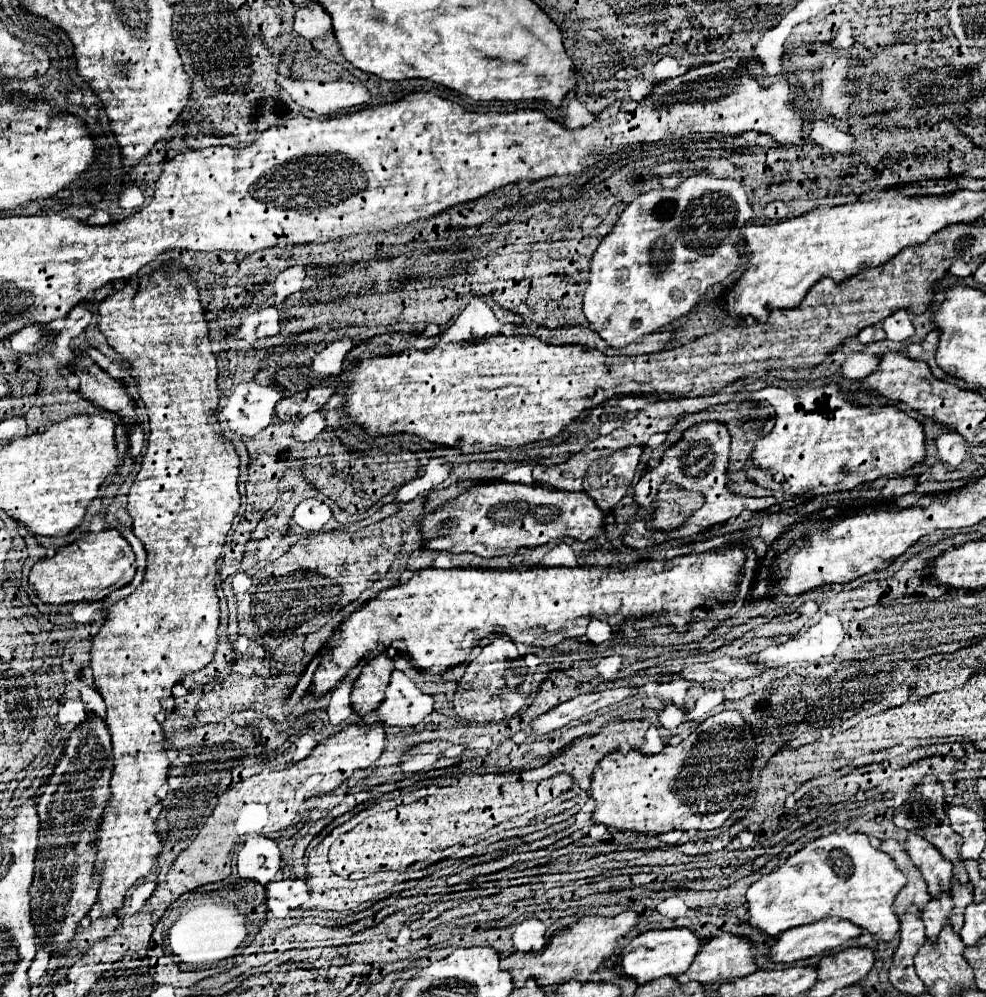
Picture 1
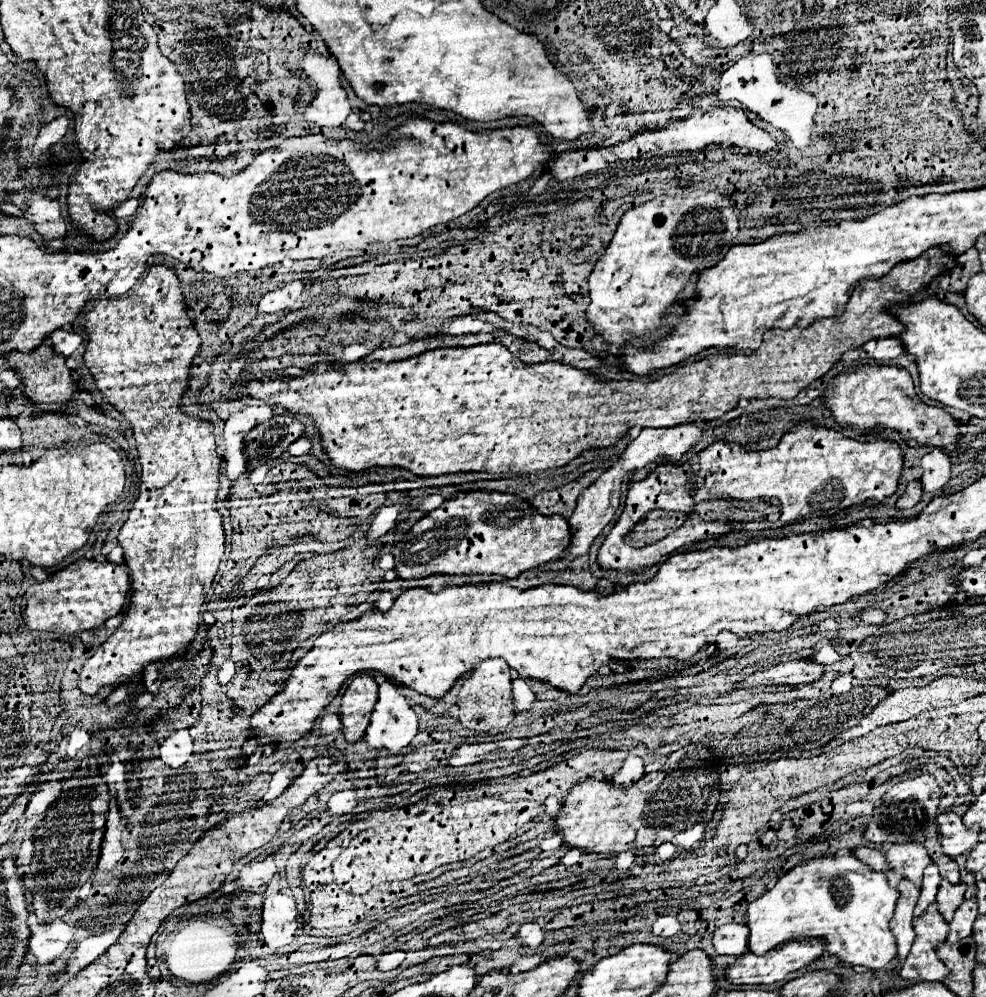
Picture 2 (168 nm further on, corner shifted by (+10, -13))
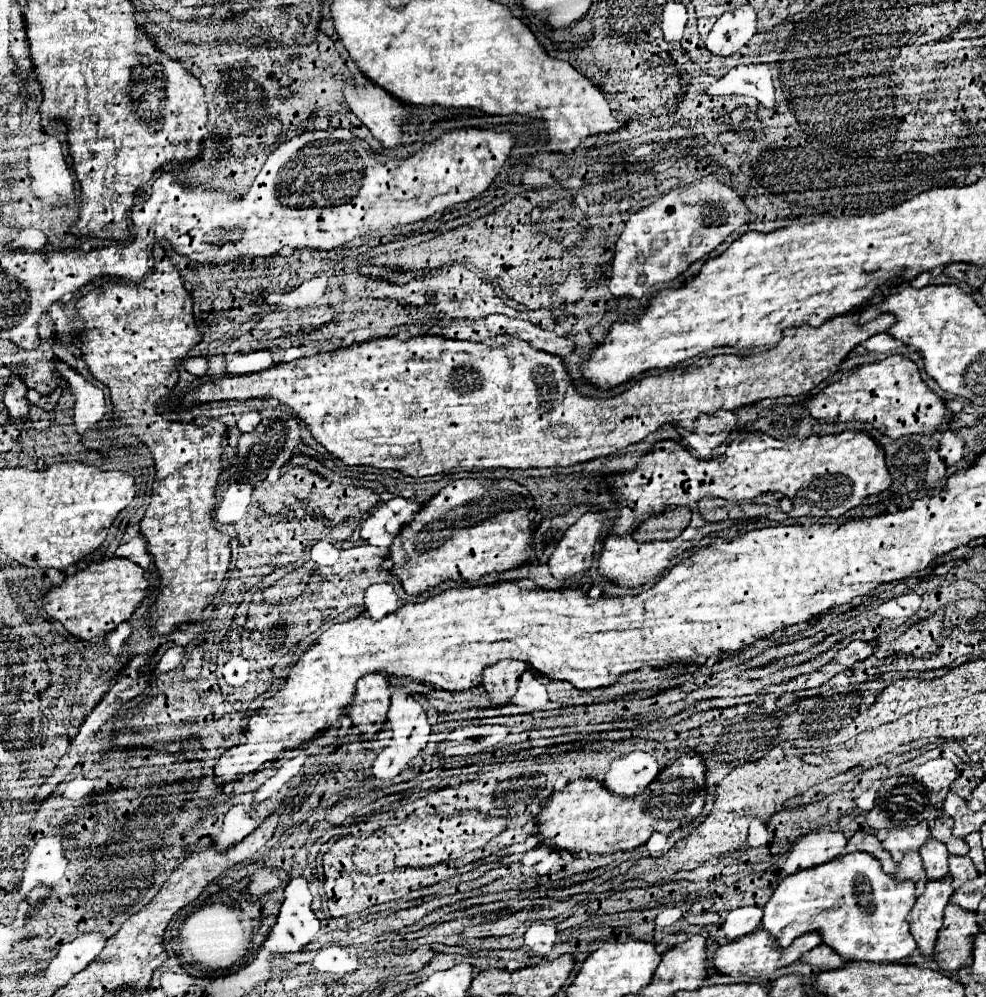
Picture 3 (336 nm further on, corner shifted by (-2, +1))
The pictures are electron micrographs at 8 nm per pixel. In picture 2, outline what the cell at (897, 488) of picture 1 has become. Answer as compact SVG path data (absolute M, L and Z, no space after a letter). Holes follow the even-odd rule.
M913 480L913 482L909 482L907 484L907 488L905 488L905 494L897 500L897 508L913 508L919 500L921 500L921 496L923 496L923 488L921 488L921 482L919 480Z

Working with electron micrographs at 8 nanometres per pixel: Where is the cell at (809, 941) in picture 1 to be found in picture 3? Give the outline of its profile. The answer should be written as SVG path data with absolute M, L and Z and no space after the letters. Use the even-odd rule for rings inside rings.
M757 930L753 934L747 934L743 938L737 938L733 942L727 942L727 944L719 946L717 952L713 954L713 968L719 974L727 974L727 976L769 976L777 968L783 968L783 966L789 966L789 964L797 962L801 958L801 954L813 950L819 944L821 944L821 934L809 932L801 938L795 938L791 946L783 948L783 946L777 946L775 938L769 932Z

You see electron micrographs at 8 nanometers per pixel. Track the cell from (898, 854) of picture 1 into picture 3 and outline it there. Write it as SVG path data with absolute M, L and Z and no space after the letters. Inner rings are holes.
M863 830L855 832L855 836L847 842L847 846L839 854L839 858L849 854L849 852L867 852L867 854L871 854L873 858L877 858L881 862L885 874L895 874L895 870L897 870L897 864L891 860L891 854L881 848L881 842L873 834L865 834Z

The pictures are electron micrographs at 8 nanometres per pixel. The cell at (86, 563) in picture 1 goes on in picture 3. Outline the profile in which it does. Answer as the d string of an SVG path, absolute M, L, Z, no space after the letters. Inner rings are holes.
M109 558L89 564L75 576L67 576L59 588L51 588L43 598L43 608L75 638L103 644L109 632L113 632L121 622L127 622L131 618L135 608L147 596L147 590L149 580L145 578L145 570L141 566L127 558Z

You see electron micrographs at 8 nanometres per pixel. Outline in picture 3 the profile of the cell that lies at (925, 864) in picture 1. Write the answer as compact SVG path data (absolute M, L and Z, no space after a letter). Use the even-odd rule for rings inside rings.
M919 822L917 826L889 830L887 838L883 840L883 848L893 856L895 862L899 862L905 852L919 850L927 838L929 838L929 826L927 822Z

